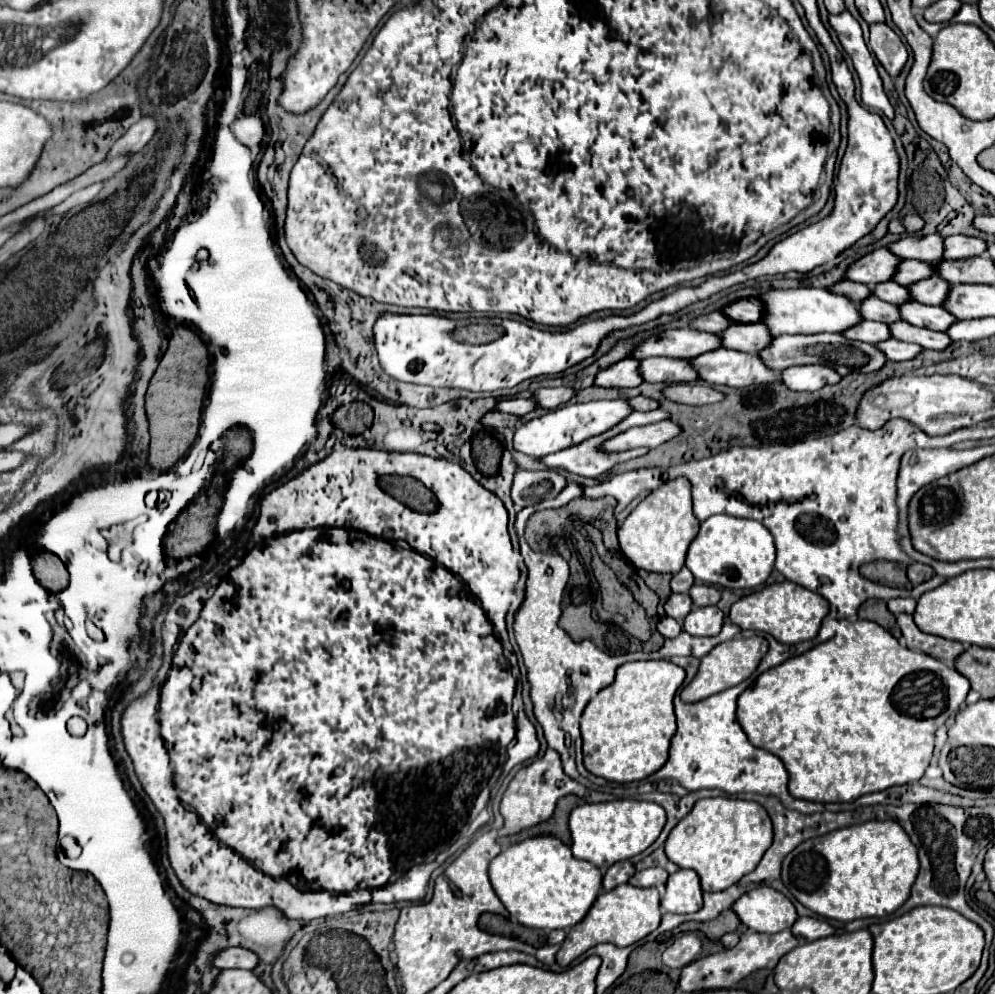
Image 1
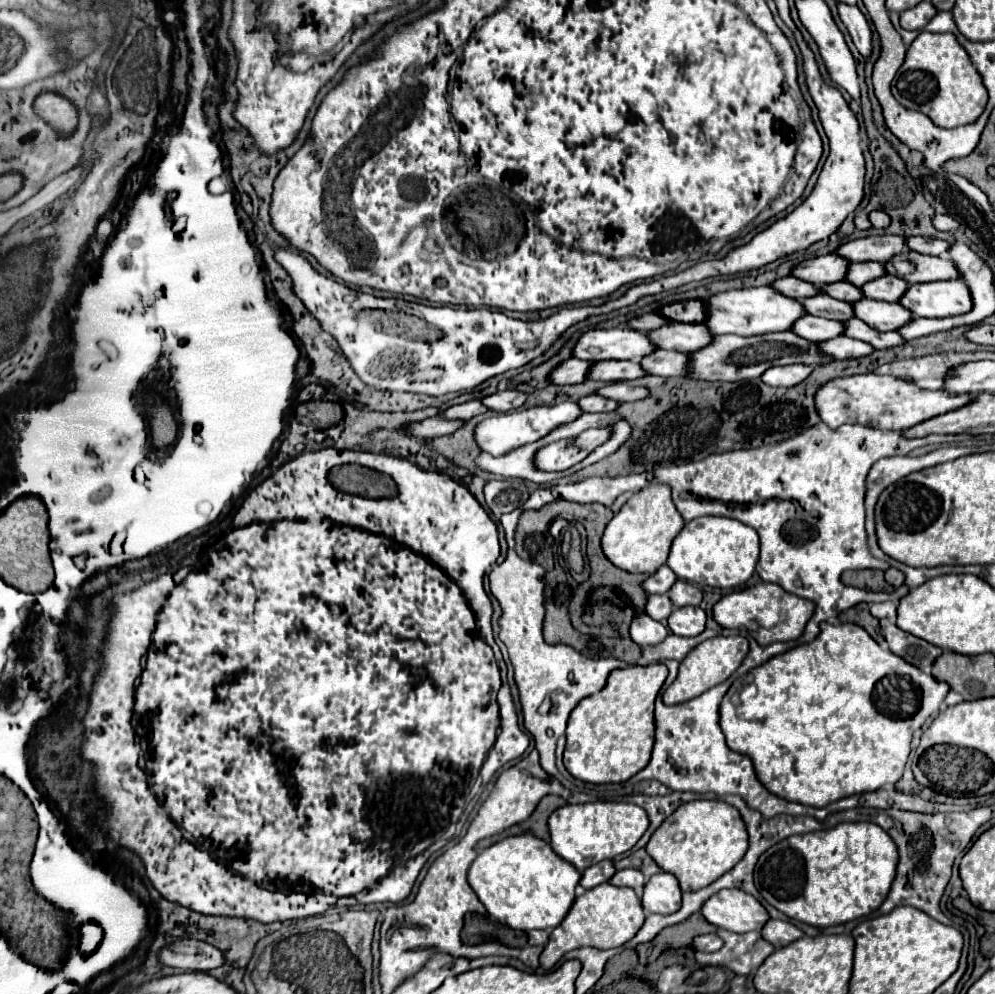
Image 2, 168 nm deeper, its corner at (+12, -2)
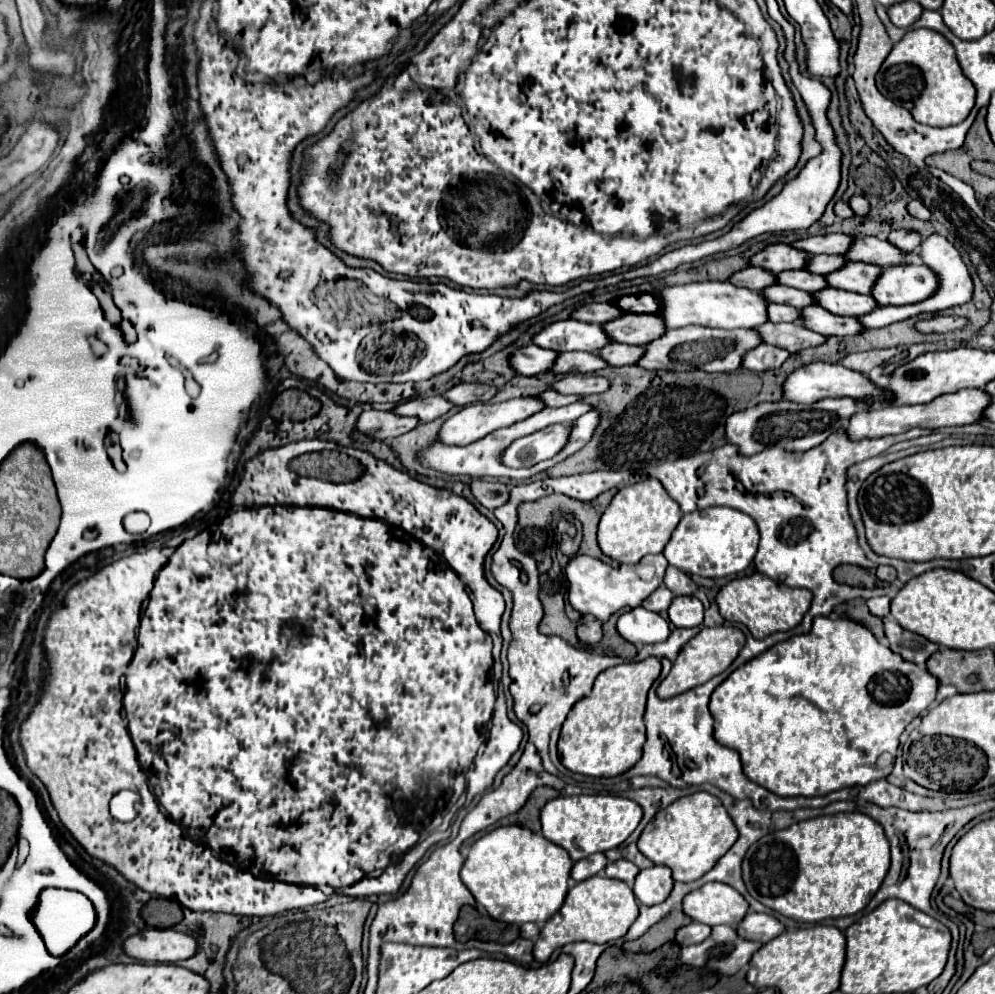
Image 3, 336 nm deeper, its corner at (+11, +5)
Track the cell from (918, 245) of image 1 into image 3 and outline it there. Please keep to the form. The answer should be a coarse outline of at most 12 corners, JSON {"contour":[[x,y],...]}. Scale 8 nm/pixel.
{"contour":[[816,235],[790,243],[808,255],[842,255],[850,235]]}

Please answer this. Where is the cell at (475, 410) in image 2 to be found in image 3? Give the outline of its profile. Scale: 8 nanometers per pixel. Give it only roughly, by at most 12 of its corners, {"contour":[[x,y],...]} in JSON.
{"contour":[[422,397],[398,403],[392,413],[432,421],[452,405],[442,397]]}

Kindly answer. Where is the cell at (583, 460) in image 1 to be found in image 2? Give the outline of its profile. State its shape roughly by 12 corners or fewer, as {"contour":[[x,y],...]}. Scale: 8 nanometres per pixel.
{"contour":[[515,450],[507,456],[481,454],[477,464],[505,478],[551,482],[605,456],[589,458],[567,472],[535,468],[531,454]]}

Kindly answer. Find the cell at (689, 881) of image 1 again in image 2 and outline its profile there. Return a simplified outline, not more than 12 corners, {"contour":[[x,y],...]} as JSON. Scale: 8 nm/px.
{"contour":[[673,874],[649,878],[643,908],[673,914],[681,908],[681,888]]}

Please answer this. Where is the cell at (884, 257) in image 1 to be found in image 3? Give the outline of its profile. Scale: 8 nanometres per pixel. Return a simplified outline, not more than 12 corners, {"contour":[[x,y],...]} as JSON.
{"contour":[[782,243],[750,257],[770,273],[802,269],[808,255]]}

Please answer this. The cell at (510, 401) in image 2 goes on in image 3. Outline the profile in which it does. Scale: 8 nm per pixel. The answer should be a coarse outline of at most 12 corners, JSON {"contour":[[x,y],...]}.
{"contour":[[458,383],[442,397],[452,405],[488,401],[496,387]]}

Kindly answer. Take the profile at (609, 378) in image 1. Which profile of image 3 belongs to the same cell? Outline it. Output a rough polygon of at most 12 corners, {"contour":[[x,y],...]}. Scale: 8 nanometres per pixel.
{"contour":[[538,345],[516,347],[508,363],[518,375],[550,371],[556,355]]}

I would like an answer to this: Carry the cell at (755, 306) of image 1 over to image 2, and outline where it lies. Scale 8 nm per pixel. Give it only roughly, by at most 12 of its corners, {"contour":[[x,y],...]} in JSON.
{"contour":[[687,300],[659,314],[675,322],[705,322],[707,302]]}

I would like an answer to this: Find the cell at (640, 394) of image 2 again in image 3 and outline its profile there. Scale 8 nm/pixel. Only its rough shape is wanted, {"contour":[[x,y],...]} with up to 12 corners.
{"contour":[[596,373],[566,375],[550,389],[564,395],[592,395],[608,389]]}

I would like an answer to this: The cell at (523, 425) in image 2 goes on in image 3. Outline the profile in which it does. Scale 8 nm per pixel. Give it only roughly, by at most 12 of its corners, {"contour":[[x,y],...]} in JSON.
{"contour":[[534,397],[472,403],[438,431],[446,445],[468,445],[544,409]]}

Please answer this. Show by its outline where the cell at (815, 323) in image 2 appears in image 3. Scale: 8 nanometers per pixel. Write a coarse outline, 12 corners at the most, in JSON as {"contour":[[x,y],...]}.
{"contour":[[768,303],[768,321],[798,321],[798,309]]}

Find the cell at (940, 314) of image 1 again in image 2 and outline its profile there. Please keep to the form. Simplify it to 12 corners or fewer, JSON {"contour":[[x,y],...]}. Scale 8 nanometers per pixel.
{"contour":[[855,302],[855,316],[881,332],[913,320],[899,302]]}

